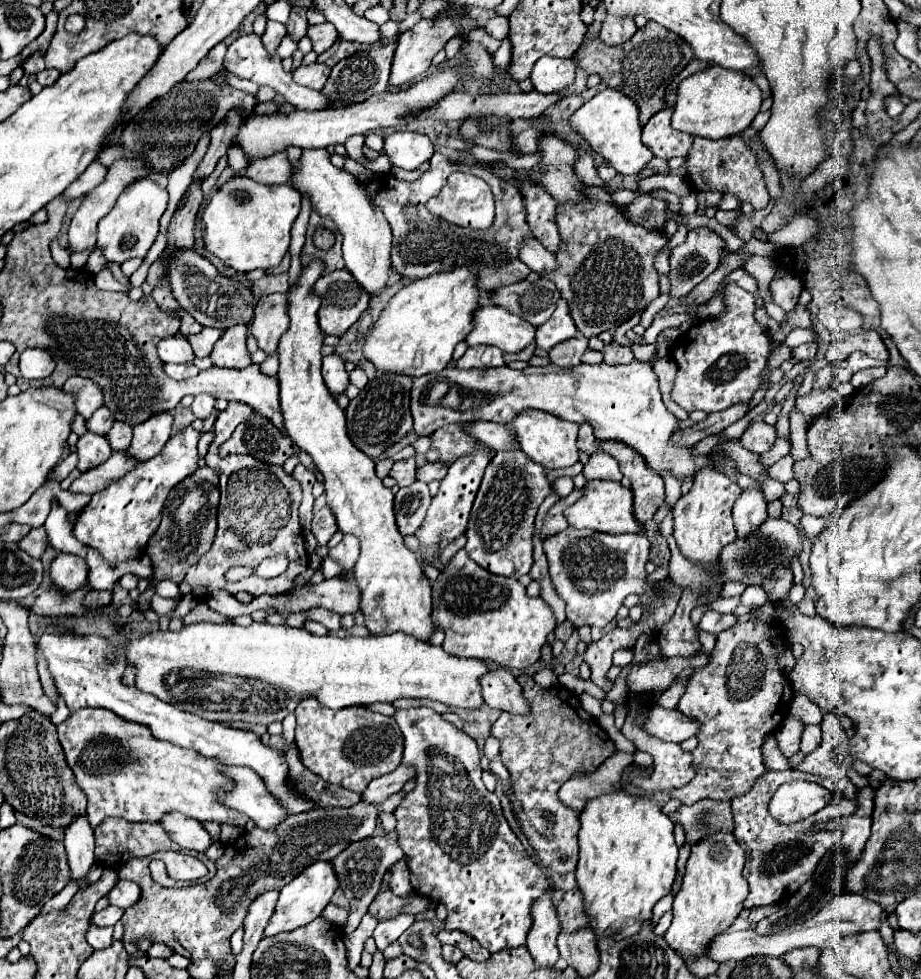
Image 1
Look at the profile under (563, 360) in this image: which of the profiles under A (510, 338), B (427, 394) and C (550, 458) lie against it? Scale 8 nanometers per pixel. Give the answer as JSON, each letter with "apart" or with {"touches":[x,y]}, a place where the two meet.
{"A":"apart","B":{"touches":[565,367]},"C":"apart"}

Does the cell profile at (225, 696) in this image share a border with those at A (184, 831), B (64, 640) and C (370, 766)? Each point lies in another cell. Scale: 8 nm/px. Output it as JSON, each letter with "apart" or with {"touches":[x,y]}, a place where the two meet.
{"A":"apart","B":{"touches":[178,707]},"C":{"touches":[330,707]}}

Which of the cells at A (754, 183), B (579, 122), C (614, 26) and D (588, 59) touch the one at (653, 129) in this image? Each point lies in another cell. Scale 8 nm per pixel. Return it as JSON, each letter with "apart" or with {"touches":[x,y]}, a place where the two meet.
{"A":{"touches":[691,148]},"B":{"touches":[645,143]},"C":"apart","D":{"touches":[654,113]}}

